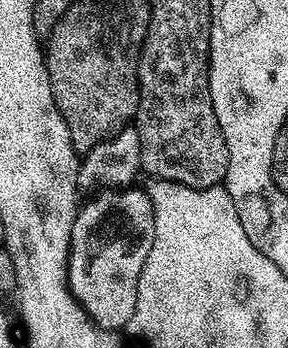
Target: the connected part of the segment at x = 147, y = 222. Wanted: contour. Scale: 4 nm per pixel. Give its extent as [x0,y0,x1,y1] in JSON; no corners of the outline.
[68,185,153,332]

